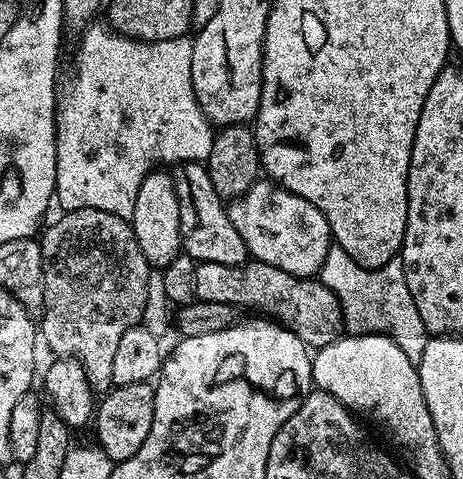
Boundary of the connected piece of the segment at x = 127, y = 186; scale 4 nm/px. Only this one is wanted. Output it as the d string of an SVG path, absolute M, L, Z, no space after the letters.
M90 23L80 30L81 42L77 45L77 66L73 69L73 82L69 85L69 94L62 96L57 110L57 174L55 183L56 204L62 210L70 209L98 209L107 211L111 215L119 215L126 219L132 218L135 211L135 195L139 195L139 187L149 173L154 172L156 161L162 161L162 166L176 167L185 161L208 162L211 155L211 143L215 136L214 126L203 115L199 103L195 99L195 87L191 83L191 51L192 40L188 36L162 41L142 41L132 37L122 37L121 34L112 32L108 24Z

